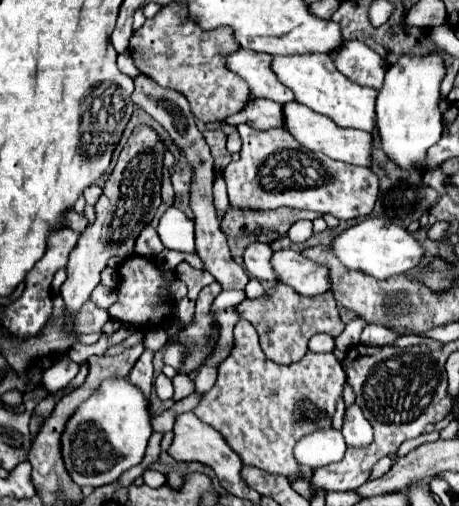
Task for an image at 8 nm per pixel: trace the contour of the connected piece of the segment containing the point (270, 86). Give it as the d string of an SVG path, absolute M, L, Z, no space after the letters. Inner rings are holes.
M242 48L230 54L226 60L228 60L228 68L248 82L254 98L268 98L280 104L288 104L296 100L292 90L286 88L274 76L274 70L270 66L272 64L270 54L258 54Z

